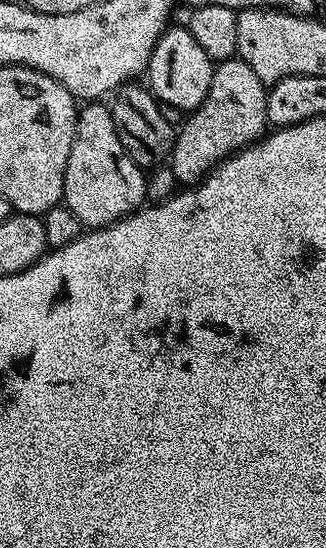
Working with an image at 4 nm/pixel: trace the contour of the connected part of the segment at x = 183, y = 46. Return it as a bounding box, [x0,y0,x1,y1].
[148,24,215,112]

